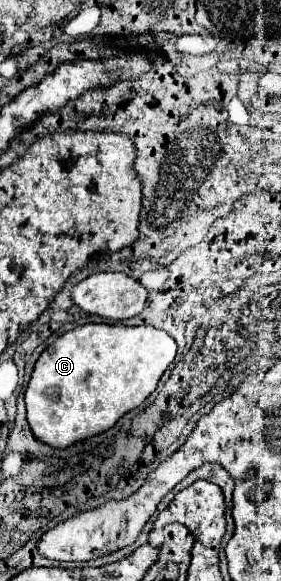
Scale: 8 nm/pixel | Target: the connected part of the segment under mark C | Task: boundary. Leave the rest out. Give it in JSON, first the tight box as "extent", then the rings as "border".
{"extent":[25,323,177,449],"border":[[[87,323],[63,333],[55,343],[51,343],[37,359],[31,373],[29,387],[25,391],[27,403],[27,423],[31,433],[57,449],[67,449],[87,437],[99,435],[111,429],[125,413],[137,409],[157,387],[161,375],[175,359],[177,343],[165,331],[155,327],[125,327],[125,325],[105,325]]]}

